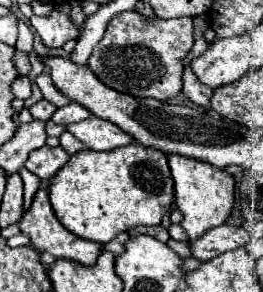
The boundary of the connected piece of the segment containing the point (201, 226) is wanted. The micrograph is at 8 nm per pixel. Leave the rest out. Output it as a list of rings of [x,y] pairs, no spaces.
[[[178,154],[168,156],[168,164],[174,178],[174,206],[184,216],[180,226],[184,228],[188,242],[196,240],[198,236],[204,236],[206,230],[222,226],[234,206],[234,178],[220,168]]]

